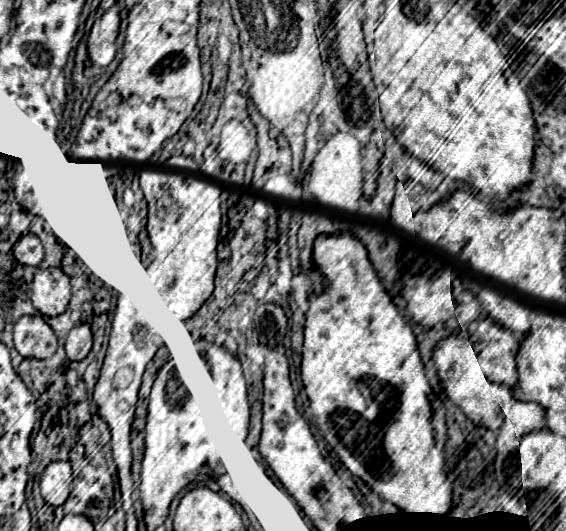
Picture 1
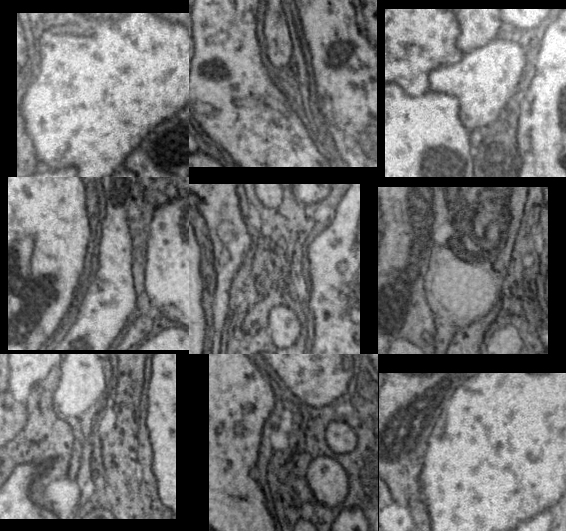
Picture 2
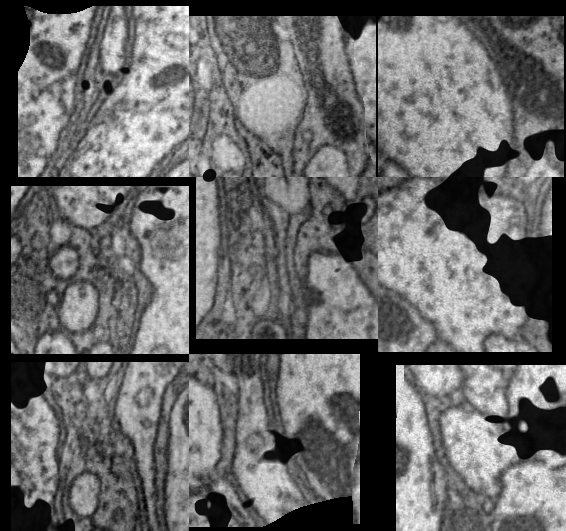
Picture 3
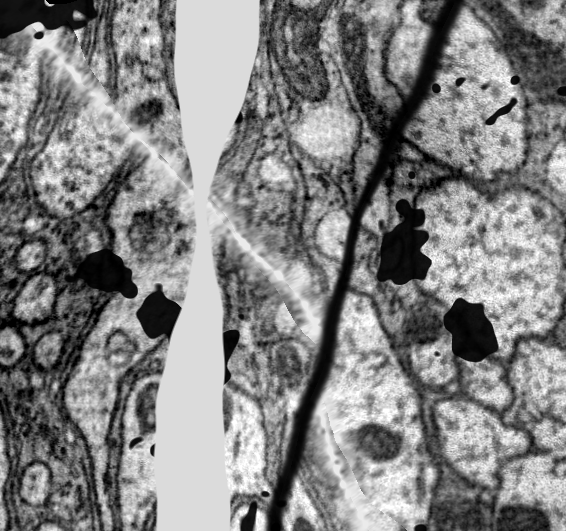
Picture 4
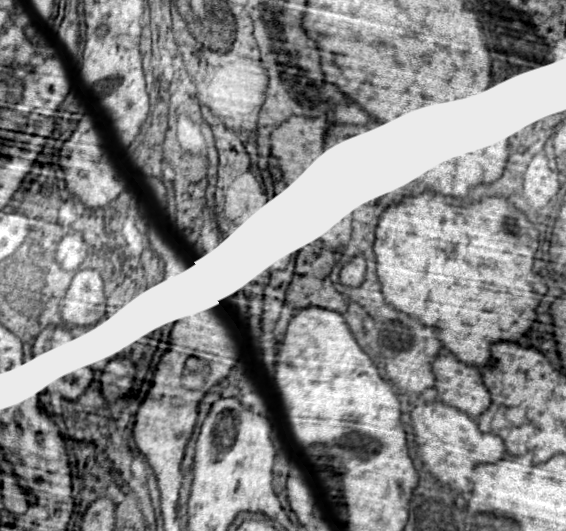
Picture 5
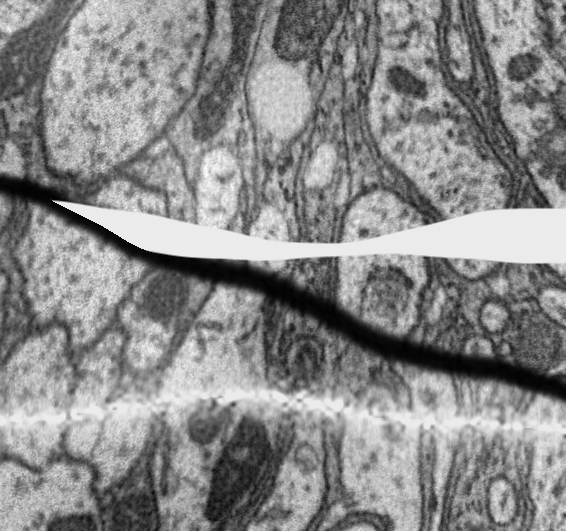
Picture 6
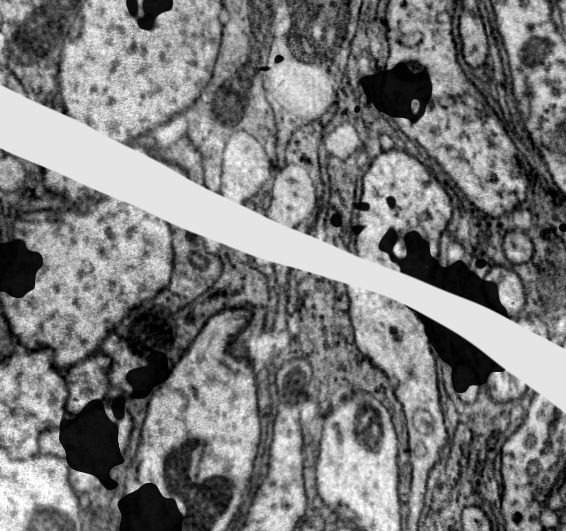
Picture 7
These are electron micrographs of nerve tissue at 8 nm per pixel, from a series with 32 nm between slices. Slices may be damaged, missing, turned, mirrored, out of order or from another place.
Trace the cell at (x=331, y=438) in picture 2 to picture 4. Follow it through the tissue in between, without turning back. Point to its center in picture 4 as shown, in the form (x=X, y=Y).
(x=29, y=257)

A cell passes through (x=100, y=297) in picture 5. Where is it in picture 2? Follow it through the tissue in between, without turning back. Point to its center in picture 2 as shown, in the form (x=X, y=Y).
(x=330, y=484)

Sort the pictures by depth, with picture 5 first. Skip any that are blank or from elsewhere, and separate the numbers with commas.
5, 4, 6, 3, 1, 7, 2

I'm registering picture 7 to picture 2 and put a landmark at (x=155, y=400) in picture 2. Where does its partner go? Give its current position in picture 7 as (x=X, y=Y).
(x=365, y=220)

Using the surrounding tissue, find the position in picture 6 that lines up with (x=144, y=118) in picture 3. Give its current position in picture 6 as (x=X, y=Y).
(x=427, y=128)

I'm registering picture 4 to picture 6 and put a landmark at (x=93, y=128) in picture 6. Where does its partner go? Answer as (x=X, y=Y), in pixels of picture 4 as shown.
(x=476, y=134)

